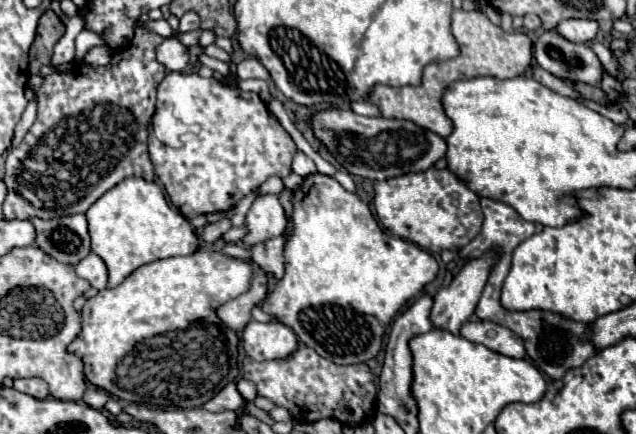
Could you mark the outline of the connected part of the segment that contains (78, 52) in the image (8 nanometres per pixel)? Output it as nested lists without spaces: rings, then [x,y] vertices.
[[[82,30],[75,39],[75,60],[74,62],[84,62],[84,54],[94,48],[94,46],[108,46],[104,38],[92,30]]]

